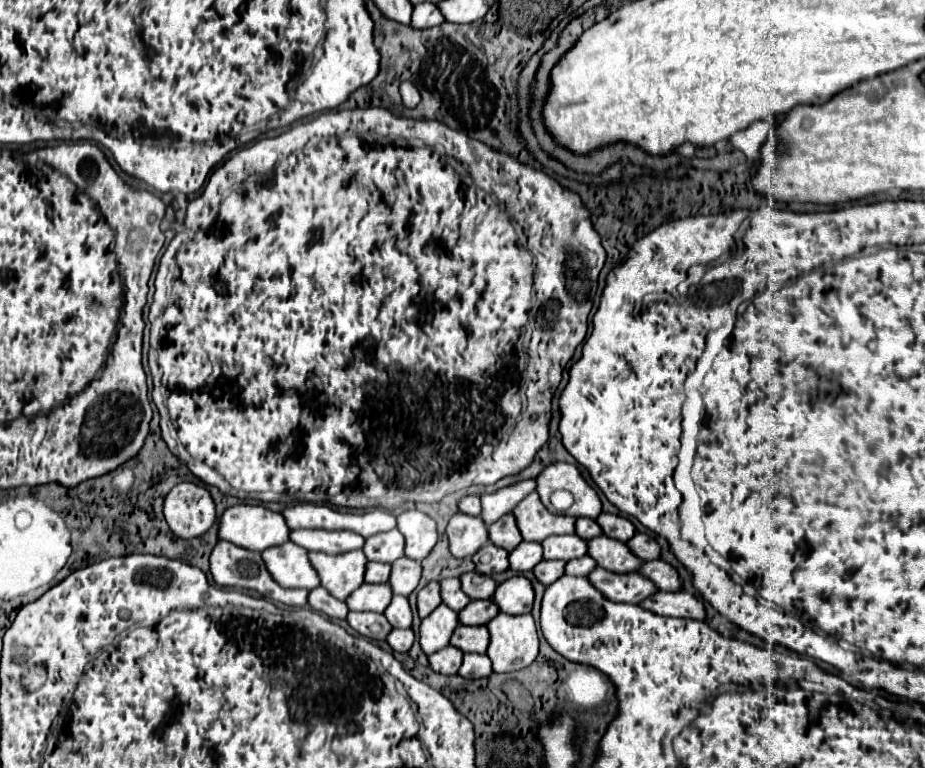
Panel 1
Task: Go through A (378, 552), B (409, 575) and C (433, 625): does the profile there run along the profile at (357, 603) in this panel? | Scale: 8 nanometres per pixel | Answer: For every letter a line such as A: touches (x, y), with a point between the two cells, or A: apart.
A: apart
B: touches (391, 588)
C: apart

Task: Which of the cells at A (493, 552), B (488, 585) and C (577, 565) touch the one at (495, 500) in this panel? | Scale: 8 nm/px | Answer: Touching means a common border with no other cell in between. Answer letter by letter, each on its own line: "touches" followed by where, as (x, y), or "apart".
A: apart
B: apart
C: apart

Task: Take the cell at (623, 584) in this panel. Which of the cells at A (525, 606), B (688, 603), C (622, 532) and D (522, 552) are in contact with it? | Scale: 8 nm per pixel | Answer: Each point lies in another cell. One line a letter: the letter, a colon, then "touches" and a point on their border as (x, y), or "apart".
A: apart
B: touches (649, 596)
C: apart
D: apart

